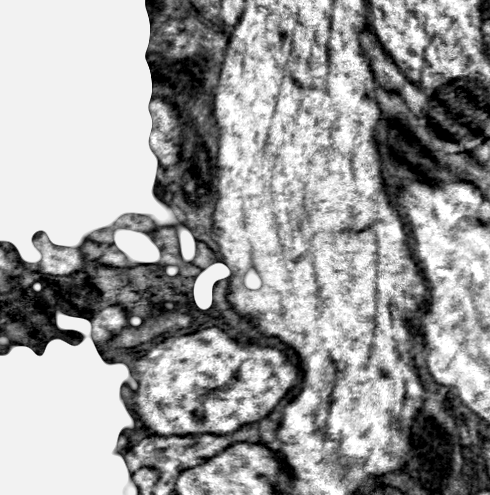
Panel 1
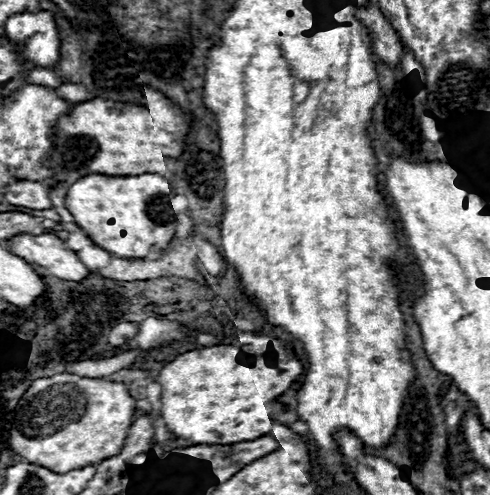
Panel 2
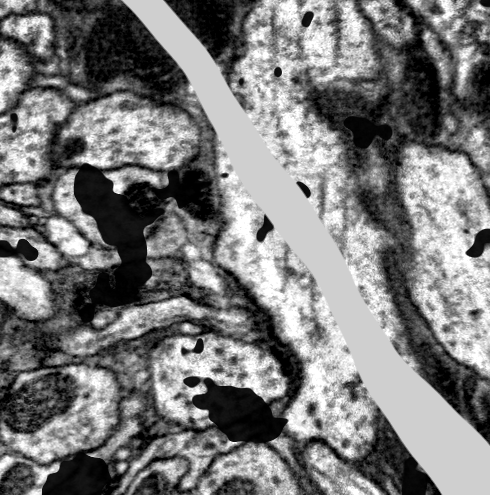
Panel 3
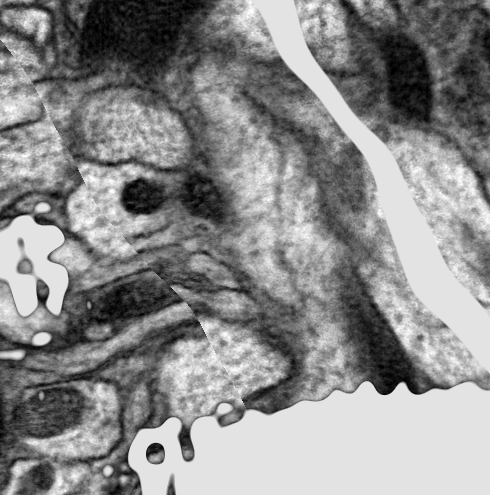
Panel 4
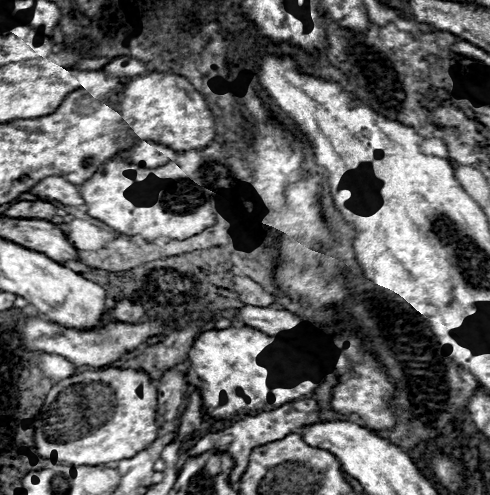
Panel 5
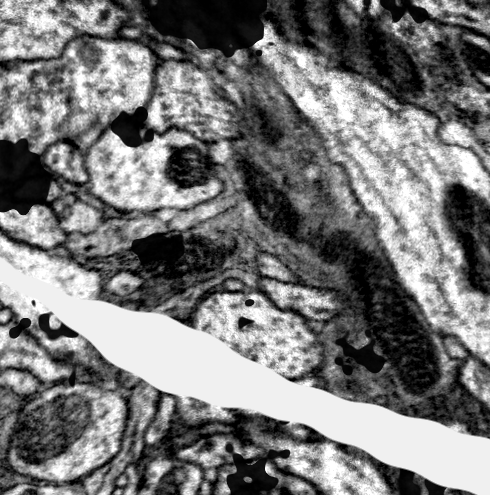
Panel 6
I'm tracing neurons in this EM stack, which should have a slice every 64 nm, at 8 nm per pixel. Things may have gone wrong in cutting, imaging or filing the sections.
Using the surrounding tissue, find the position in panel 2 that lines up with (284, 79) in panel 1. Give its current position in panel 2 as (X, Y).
(284, 73)

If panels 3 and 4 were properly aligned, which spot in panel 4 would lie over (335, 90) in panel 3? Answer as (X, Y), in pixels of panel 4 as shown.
(306, 96)

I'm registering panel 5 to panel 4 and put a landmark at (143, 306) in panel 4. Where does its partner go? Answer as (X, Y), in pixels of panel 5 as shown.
(169, 296)

